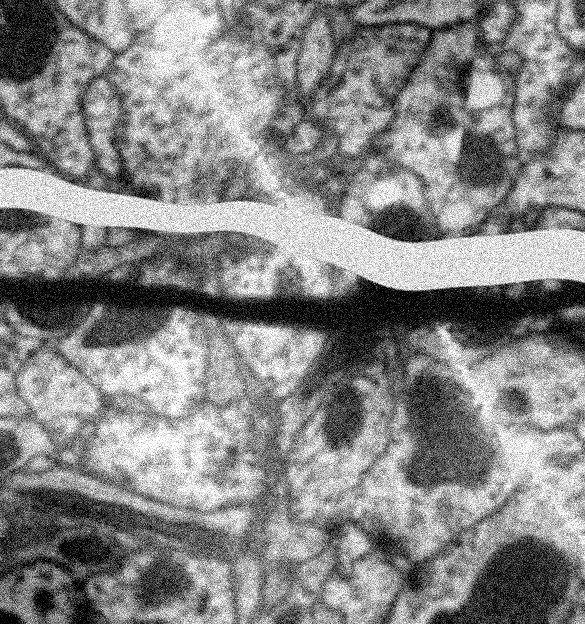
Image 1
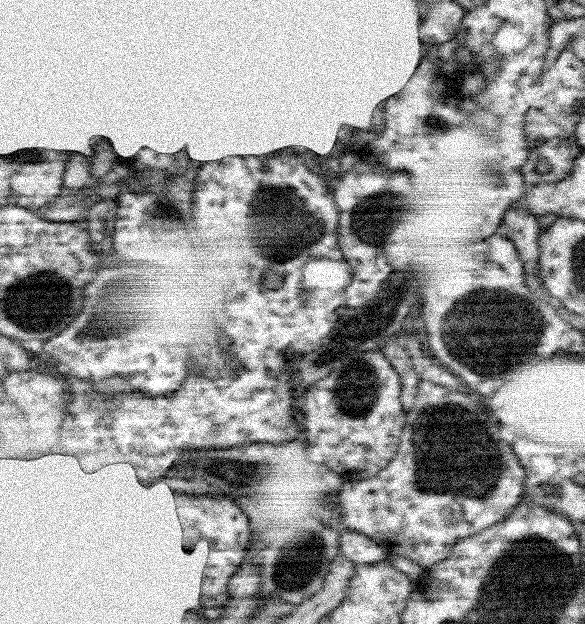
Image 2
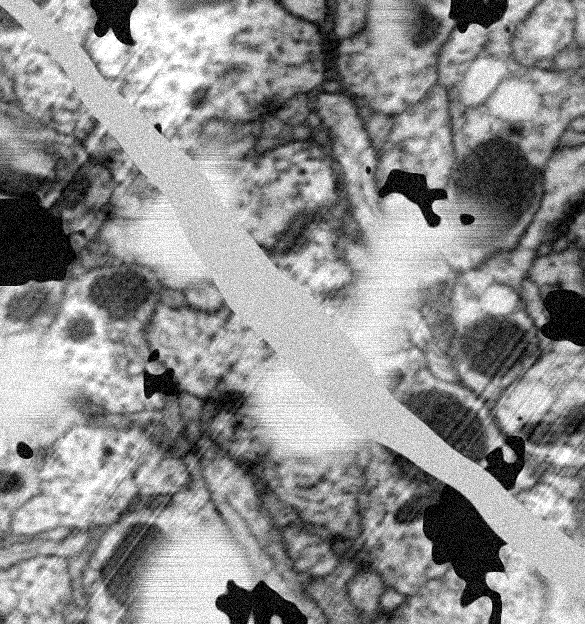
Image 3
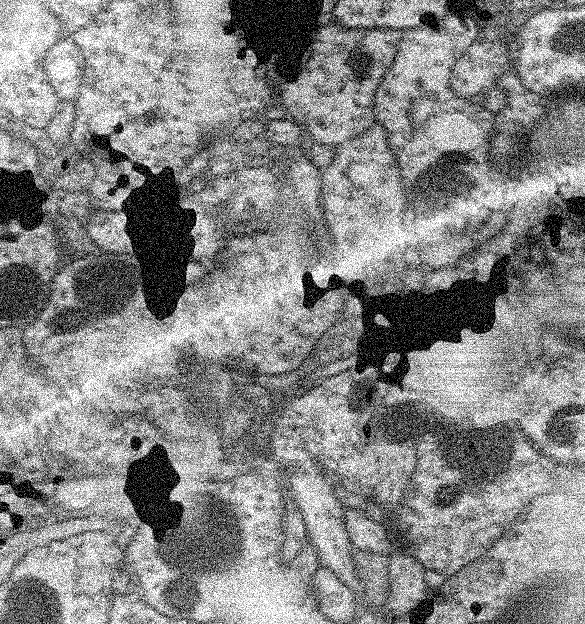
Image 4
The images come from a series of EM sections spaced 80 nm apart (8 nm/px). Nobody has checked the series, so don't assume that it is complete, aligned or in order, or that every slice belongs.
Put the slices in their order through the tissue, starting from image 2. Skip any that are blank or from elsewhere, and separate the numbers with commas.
2, 1, 4, 3

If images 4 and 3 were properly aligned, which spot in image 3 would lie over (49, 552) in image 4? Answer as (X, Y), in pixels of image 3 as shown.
(0, 576)

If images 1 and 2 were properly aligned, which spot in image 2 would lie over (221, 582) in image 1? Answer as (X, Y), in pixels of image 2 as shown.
(238, 507)

